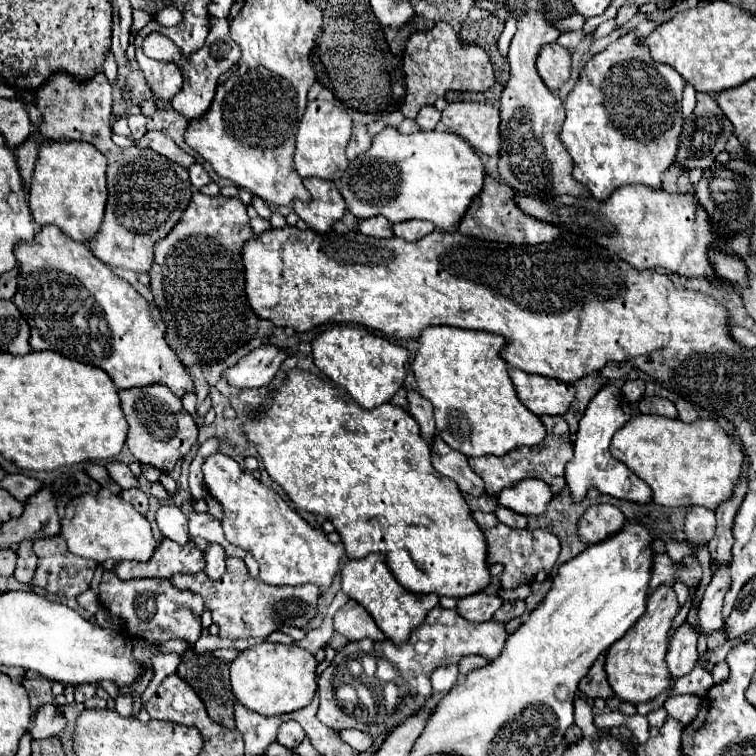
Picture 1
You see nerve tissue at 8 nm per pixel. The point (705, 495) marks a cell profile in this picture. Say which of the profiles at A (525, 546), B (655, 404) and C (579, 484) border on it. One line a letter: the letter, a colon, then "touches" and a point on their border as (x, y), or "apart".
A: apart
B: touches (659, 415)
C: touches (626, 464)

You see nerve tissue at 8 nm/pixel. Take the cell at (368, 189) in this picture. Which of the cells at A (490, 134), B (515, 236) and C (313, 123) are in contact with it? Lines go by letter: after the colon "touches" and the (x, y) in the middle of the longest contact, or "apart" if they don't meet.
A: touches (461, 136)
B: touches (472, 203)
C: touches (344, 172)

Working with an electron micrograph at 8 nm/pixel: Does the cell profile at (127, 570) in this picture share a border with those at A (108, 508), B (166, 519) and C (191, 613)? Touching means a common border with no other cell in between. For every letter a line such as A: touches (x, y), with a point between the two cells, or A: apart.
A: touches (140, 563)
B: touches (176, 542)
C: touches (138, 578)

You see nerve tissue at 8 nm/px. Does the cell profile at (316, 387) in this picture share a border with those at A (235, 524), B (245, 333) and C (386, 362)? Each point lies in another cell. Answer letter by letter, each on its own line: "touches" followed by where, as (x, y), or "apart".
A: touches (294, 506)
B: apart
C: touches (354, 398)

